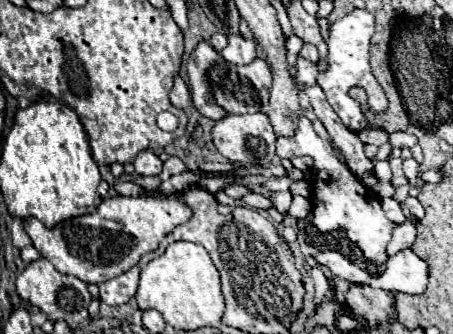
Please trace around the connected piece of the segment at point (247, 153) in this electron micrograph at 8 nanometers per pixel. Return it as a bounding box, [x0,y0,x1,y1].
[211,113,277,165]

